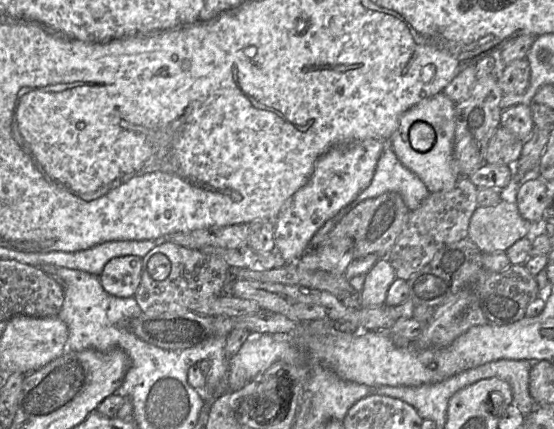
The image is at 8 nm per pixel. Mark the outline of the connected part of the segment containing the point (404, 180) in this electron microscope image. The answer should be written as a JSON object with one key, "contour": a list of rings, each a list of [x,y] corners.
{"contour":[[[386,146],[381,157],[378,160],[375,173],[370,184],[361,191],[358,196],[345,208],[343,208],[335,217],[328,220],[312,237],[307,250],[313,250],[315,247],[322,246],[321,243],[326,239],[328,233],[341,221],[341,219],[359,203],[366,199],[374,198],[387,192],[399,193],[409,210],[414,210],[420,206],[422,201],[430,194],[425,183],[410,169],[404,166],[396,156],[390,146]]]}

